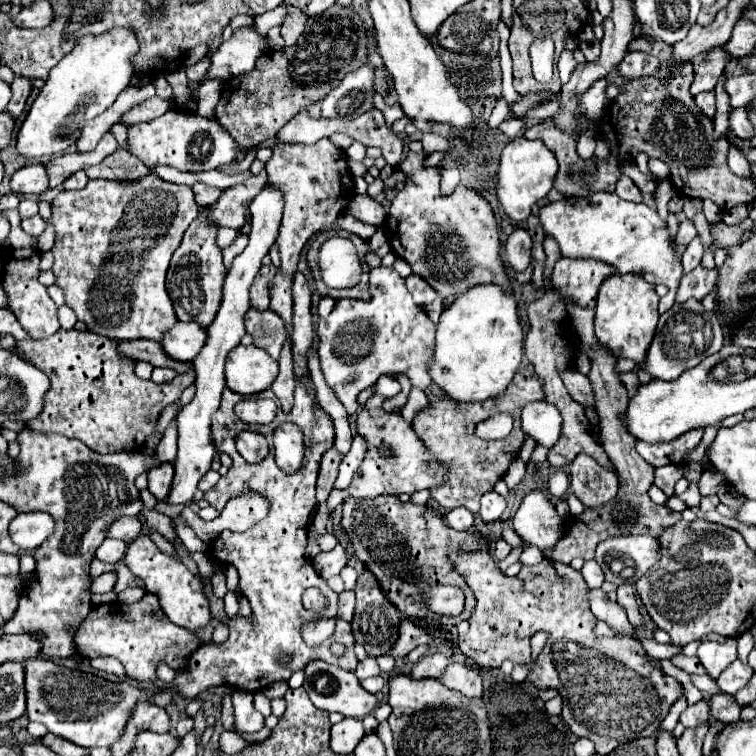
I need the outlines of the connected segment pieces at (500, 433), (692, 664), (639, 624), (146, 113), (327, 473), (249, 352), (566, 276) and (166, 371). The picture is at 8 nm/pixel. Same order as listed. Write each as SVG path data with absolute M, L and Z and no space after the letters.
M494 414L492 418L482 420L474 432L484 440L502 440L511 433L513 426L514 420L510 414Z
M678 654L678 656L674 656L672 658L672 664L674 666L678 666L678 668L682 668L684 672L690 672L690 674L704 674L706 670L702 668L702 664L700 664L700 660L696 658L696 656L684 656L684 654Z
M632 584L618 586L618 604L626 608L626 614L630 618L630 624L636 626L638 630L644 630L644 618L640 614L640 608L638 608L636 594L634 594L634 586Z
M154 96L152 100L144 100L144 104L138 104L138 106L130 108L130 112L122 114L120 124L132 126L132 124L138 124L138 122L150 122L150 120L162 116L162 112L166 112L168 108L170 108L170 102Z
M330 448L324 456L322 456L322 462L320 462L320 472L318 472L318 484L316 484L316 498L318 502L322 504L330 490L334 488L334 482L336 482L336 476L338 476L338 464L344 456L336 450L336 448Z
M236 346L226 358L226 386L242 396L270 388L278 374L278 362L258 346Z
M560 258L550 276L552 290L562 296L562 302L576 302L580 308L596 306L596 292L602 280L616 270L598 260L564 260Z
M154 368L154 372L152 372L152 382L156 382L156 384L170 382L174 376L176 376L176 372L170 370L170 368Z

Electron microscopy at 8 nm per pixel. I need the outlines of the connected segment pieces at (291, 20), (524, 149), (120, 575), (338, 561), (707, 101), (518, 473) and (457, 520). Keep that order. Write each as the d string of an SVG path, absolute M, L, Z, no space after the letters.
M288 6L288 16L282 24L282 38L286 46L294 46L298 42L298 36L302 36L304 26L306 26L306 14L300 8Z
M516 136L514 140L510 140L502 150L498 172L496 172L496 196L504 212L514 222L526 220L530 216L532 206L552 190L556 170L558 164L554 154L540 140L526 140L524 136Z
M122 562L116 564L114 572L116 572L116 584L114 584L114 592L116 594L120 594L122 590L126 590L128 586L142 586L142 582L136 576L132 576L132 572Z
M336 544L334 550L330 550L330 552L320 552L320 554L312 560L316 572L318 572L324 580L328 580L330 576L340 574L340 570L346 566L346 562L348 562L348 556L346 556L346 550L342 548L342 544Z
M714 92L698 94L696 96L696 104L708 118L714 118L714 110L716 110L716 106L714 106Z
M516 458L516 462L504 474L504 482L508 484L508 490L514 490L514 486L524 478L524 470L526 470L526 464L522 464L522 460Z
M454 508L454 510L450 510L450 512L444 514L446 524L450 528L454 528L454 530L466 530L466 528L470 528L474 524L474 518L476 518L476 514L470 512L468 508Z

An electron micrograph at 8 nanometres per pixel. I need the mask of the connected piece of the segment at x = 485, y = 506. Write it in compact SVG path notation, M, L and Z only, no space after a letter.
M490 490L490 492L486 492L486 500L482 500L480 518L486 520L486 522L494 522L502 516L504 508L506 508L506 500L498 492Z

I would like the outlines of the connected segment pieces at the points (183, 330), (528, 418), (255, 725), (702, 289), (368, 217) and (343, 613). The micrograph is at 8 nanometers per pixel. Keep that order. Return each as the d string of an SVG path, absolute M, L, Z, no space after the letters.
M178 322L172 330L164 334L162 346L168 356L184 362L192 362L194 356L198 356L198 350L202 350L202 344L206 344L206 328L194 322Z
M530 402L522 410L520 426L526 436L532 436L538 444L550 448L558 442L562 418L558 416L556 406L546 402Z
M234 690L234 730L236 734L256 734L264 728L264 716L254 710L252 694L246 690Z
M702 266L694 268L690 274L684 274L678 286L678 294L676 294L676 302L686 302L690 298L702 300L706 294L710 294L710 290L714 288L718 278L717 270L706 270Z
M355 194L350 201L348 214L354 216L360 222L366 222L370 226L380 228L384 218L386 218L386 210L382 208L382 204L374 202L370 196L366 194Z
M344 590L338 596L338 618L350 622L352 614L354 614L354 592L352 590Z

